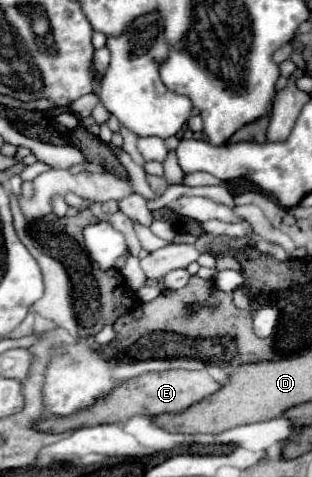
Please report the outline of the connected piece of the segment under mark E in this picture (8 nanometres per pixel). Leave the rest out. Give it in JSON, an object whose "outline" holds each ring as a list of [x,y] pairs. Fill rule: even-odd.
{"outline":[[[166,370],[156,374],[144,374],[138,378],[128,380],[124,386],[120,386],[114,394],[100,400],[88,410],[76,412],[66,418],[48,418],[38,424],[42,432],[68,432],[74,428],[84,426],[98,426],[98,424],[114,424],[120,420],[128,420],[134,416],[154,416],[154,414],[180,414],[182,410],[190,408],[192,404],[202,402],[202,398],[208,398],[218,390],[220,382],[216,382],[206,370]]]}

